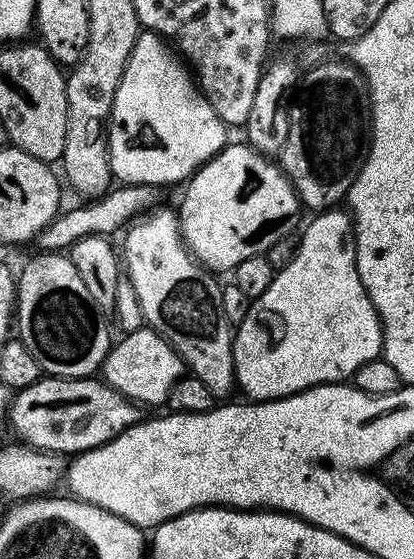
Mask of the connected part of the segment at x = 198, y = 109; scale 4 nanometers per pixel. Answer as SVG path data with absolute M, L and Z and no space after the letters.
M139 30L132 45L131 55L124 65L123 76L115 91L114 104L111 106L108 120L108 140L110 165L113 178L126 185L148 183L185 184L190 176L223 147L227 146L228 128L220 117L216 117L216 109L208 105L202 91L187 64L172 50L171 44L155 31Z

